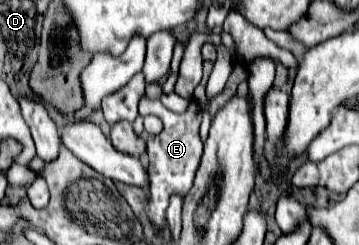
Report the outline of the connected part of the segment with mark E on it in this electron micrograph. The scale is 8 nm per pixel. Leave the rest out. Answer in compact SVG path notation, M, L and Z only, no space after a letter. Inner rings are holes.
M143 95L139 101L139 115L157 115L163 121L163 131L159 135L147 137L147 153L149 153L149 203L147 215L157 229L165 225L165 211L169 207L171 195L185 195L191 185L195 171L199 167L199 159L203 153L203 141L199 137L201 125L201 109L195 101L189 103L185 113L169 111L159 99L149 99Z

